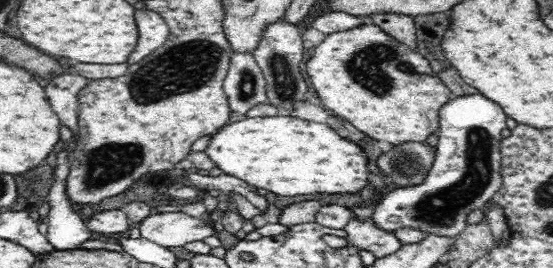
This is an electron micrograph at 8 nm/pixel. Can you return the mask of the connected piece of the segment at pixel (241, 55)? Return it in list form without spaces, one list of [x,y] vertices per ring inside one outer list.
[[[234,52],[231,56],[223,87],[233,120],[239,120],[256,104],[268,102],[265,75],[249,52]]]

